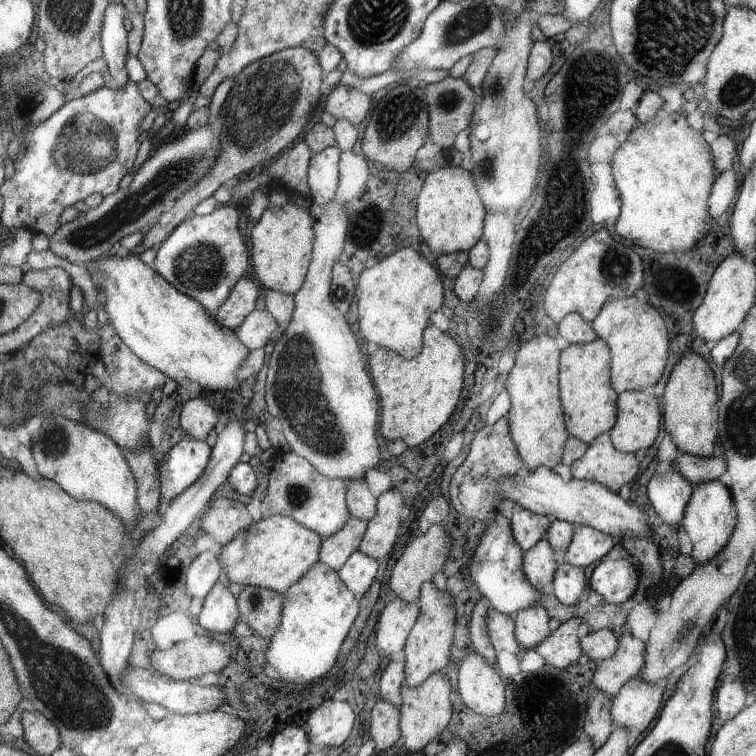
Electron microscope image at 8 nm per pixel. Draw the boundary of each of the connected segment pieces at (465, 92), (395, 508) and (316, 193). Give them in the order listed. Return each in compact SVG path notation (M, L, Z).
M463 76L463 78L445 78L437 84L427 86L425 92L429 102L429 114L431 114L431 138L437 146L445 150L455 144L459 132L471 128L473 116L479 106L479 102L475 100L475 90L471 88L471 82L467 82Z
M389 490L379 496L379 512L369 522L369 530L361 542L359 552L369 554L375 560L391 558L391 550L401 546L405 540L405 530L401 522L403 496L397 490Z
M333 146L323 150L321 154L315 154L315 158L311 160L311 192L313 192L313 202L315 204L329 204L335 194L337 194L337 186L339 186L339 160L341 160L341 148Z

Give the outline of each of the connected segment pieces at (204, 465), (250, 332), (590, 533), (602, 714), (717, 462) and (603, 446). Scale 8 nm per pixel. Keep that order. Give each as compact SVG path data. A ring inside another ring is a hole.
M197 438L179 440L161 464L163 496L179 498L187 488L195 486L213 462L213 448Z
M255 310L247 316L247 320L243 322L243 326L239 326L237 336L241 338L241 342L249 348L265 348L269 342L275 342L277 332L275 328L279 326L279 322L275 320L275 316L267 310Z
M579 526L571 538L569 548L563 554L563 562L583 570L591 562L605 556L611 548L613 548L613 540L609 534L603 534L589 526Z
M597 690L595 698L591 698L587 704L585 730L583 730L585 738L593 742L595 750L599 750L609 740L609 734L615 730L609 710L611 710L611 698L605 692Z
M679 454L671 466L687 480L691 482L691 486L699 486L705 482L715 482L725 470L725 458L719 454L717 458L697 458L697 456L689 456L689 454Z
M601 434L595 438L585 454L571 464L573 480L599 482L611 492L619 492L623 484L629 484L639 472L639 462L633 454L619 452L609 434Z

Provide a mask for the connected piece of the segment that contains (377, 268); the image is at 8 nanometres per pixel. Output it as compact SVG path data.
M401 248L361 274L357 286L359 332L371 348L387 348L413 360L423 354L429 318L445 304L443 298L445 286L439 272L417 250Z

